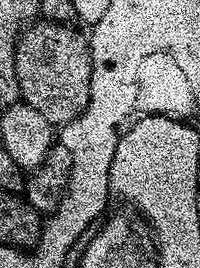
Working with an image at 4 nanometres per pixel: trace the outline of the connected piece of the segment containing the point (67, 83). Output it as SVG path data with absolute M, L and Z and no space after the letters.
M33 22L25 28L16 47L16 69L20 100L34 106L53 126L69 124L84 113L90 102L90 78L92 77L92 46L87 35L75 32L75 27L51 22Z

